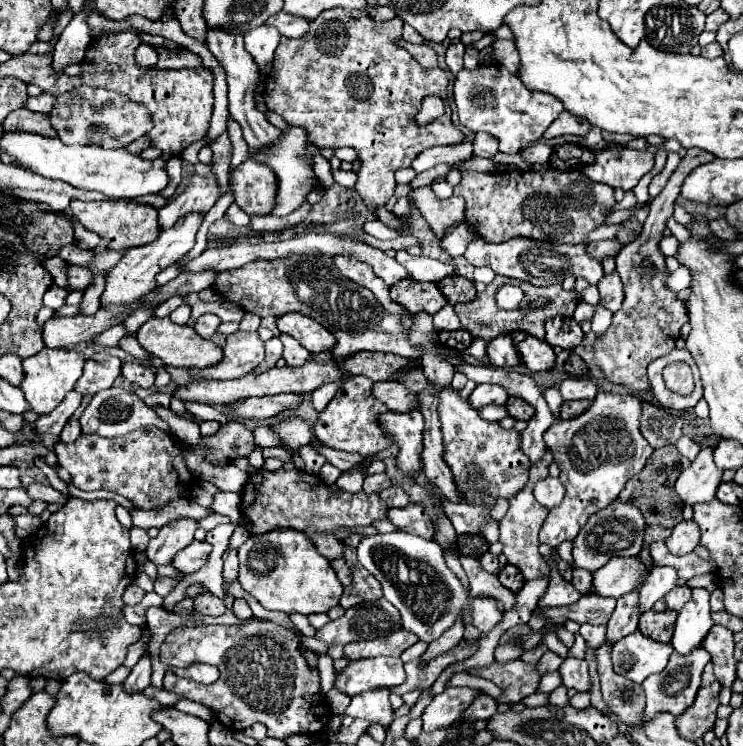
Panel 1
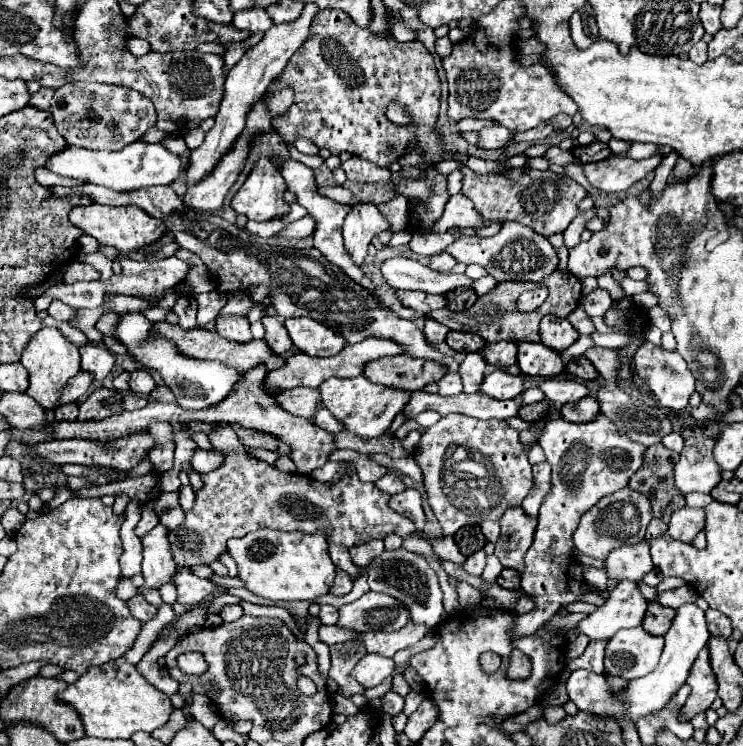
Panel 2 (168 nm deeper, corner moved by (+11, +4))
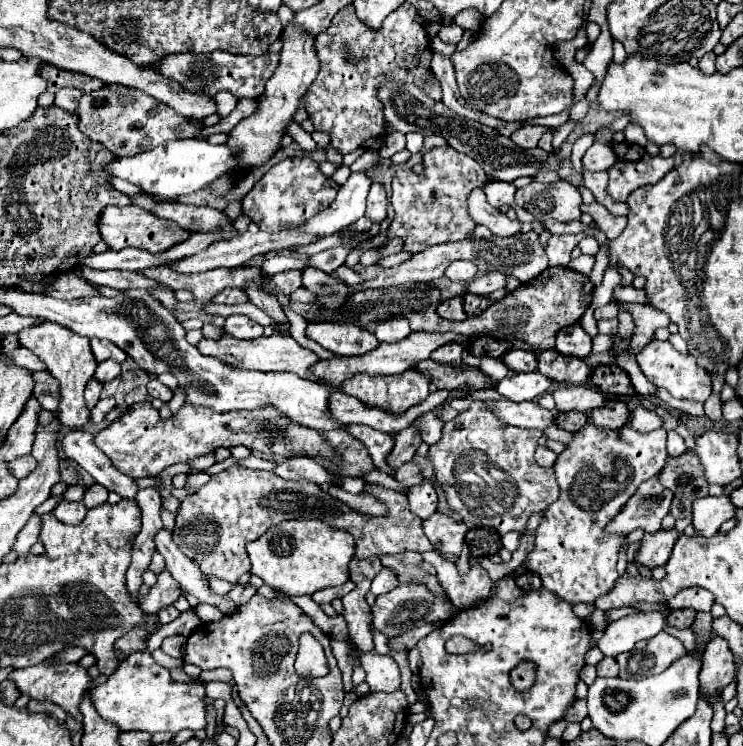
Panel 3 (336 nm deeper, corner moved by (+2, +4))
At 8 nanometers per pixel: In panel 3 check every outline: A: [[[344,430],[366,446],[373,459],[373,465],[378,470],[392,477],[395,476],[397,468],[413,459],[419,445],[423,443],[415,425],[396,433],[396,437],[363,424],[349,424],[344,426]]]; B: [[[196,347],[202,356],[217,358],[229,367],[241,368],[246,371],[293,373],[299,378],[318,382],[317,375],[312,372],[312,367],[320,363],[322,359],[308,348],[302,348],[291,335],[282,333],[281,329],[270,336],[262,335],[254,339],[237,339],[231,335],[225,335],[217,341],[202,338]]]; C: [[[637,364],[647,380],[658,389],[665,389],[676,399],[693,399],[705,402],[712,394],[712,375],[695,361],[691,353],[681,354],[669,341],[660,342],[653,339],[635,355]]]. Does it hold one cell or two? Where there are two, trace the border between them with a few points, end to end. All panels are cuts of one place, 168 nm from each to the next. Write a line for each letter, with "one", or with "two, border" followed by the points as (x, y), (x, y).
A: two, border (394, 437), (394, 446), (387, 454), (385, 460), (395, 469)
B: one
C: one

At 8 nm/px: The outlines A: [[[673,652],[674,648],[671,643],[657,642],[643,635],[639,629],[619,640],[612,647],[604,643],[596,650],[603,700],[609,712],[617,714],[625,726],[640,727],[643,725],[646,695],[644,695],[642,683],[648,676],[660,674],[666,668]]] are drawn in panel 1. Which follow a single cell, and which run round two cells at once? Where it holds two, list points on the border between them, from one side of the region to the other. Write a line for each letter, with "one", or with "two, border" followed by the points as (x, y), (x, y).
A: two, border (612, 647), (610, 658), (614, 670), (620, 675), (641, 684)

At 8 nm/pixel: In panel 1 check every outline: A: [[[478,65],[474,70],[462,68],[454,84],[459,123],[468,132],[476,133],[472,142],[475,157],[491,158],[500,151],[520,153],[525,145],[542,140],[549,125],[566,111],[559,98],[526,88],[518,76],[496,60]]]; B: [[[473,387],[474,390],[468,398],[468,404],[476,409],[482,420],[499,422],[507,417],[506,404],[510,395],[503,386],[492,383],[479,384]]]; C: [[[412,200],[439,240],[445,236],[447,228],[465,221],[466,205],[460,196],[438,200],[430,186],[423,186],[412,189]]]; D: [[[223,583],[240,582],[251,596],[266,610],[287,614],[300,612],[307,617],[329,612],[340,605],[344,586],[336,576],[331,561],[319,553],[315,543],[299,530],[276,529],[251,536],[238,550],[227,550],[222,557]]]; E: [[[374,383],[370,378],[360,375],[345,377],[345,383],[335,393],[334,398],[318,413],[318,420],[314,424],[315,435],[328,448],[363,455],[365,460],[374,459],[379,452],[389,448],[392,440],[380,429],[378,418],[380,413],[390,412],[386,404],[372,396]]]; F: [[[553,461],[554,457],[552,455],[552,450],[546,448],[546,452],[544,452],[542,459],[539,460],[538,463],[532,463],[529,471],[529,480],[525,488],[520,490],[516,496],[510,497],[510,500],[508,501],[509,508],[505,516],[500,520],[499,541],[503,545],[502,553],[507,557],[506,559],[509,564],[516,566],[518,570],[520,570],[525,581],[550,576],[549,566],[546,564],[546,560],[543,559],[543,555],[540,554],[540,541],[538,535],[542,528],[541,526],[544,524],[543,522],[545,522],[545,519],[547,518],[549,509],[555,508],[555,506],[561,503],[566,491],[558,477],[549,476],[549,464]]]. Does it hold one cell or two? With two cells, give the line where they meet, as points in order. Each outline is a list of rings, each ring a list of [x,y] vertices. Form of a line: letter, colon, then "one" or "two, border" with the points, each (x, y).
A: two, border (476, 133), (478, 131), (490, 133), (498, 141), (498, 148), (500, 150)
B: two, border (505, 405), (491, 403), (476, 409)
C: one
D: two, border (236, 550), (239, 562), (238, 579)
E: one
F: two, border (548, 476), (546, 475), (540, 479), (531, 488), (534, 498), (548, 509)

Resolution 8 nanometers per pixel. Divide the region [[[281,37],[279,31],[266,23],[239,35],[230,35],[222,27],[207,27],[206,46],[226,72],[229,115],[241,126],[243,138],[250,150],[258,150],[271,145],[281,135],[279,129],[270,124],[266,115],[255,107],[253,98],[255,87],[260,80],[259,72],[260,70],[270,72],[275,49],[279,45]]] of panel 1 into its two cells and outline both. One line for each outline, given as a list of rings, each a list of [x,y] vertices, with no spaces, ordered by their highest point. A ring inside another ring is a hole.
[[[265,23],[243,35],[245,50],[257,63],[258,69],[269,73],[272,60],[274,60],[275,49],[282,37],[280,32]]]
[[[207,27],[206,46],[213,54],[213,57],[222,64],[224,72],[226,72],[228,83],[228,111],[231,118],[241,126],[243,138],[248,144],[250,150],[262,149],[264,146],[271,145],[281,132],[270,124],[270,120],[266,118],[263,112],[255,107],[254,91],[260,80],[257,63],[252,60],[251,55],[244,46],[244,35],[230,35],[222,27]]]

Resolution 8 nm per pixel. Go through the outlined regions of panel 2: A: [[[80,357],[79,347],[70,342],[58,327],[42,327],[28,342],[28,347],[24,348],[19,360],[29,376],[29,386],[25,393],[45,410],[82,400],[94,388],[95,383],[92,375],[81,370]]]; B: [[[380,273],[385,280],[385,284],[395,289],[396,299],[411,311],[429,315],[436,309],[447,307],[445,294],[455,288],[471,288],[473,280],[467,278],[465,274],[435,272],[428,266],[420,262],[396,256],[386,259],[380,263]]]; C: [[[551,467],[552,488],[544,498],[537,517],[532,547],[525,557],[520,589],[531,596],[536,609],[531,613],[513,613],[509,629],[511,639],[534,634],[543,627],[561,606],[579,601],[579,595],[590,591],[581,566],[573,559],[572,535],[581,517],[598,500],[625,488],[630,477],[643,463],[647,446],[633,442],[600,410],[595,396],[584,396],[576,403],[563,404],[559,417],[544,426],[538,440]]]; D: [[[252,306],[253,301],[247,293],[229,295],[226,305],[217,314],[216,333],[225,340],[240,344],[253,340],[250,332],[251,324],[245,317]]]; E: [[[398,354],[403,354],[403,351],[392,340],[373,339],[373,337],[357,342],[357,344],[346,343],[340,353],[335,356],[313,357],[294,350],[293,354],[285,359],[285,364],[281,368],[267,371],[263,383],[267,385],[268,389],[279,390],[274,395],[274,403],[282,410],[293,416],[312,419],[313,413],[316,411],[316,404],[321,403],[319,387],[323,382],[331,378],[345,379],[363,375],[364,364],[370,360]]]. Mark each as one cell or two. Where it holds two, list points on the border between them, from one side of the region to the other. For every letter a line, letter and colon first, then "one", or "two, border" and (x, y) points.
A: two, border (81, 371), (78, 371), (67, 380), (60, 392), (59, 404)
B: two, border (395, 290), (423, 290), (428, 293), (444, 295)
C: two, border (600, 410), (592, 419), (585, 422), (568, 421), (558, 417)
D: two, border (244, 316), (235, 314), (217, 317)
E: two, border (318, 389), (316, 387), (300, 385), (287, 387), (279, 391)

